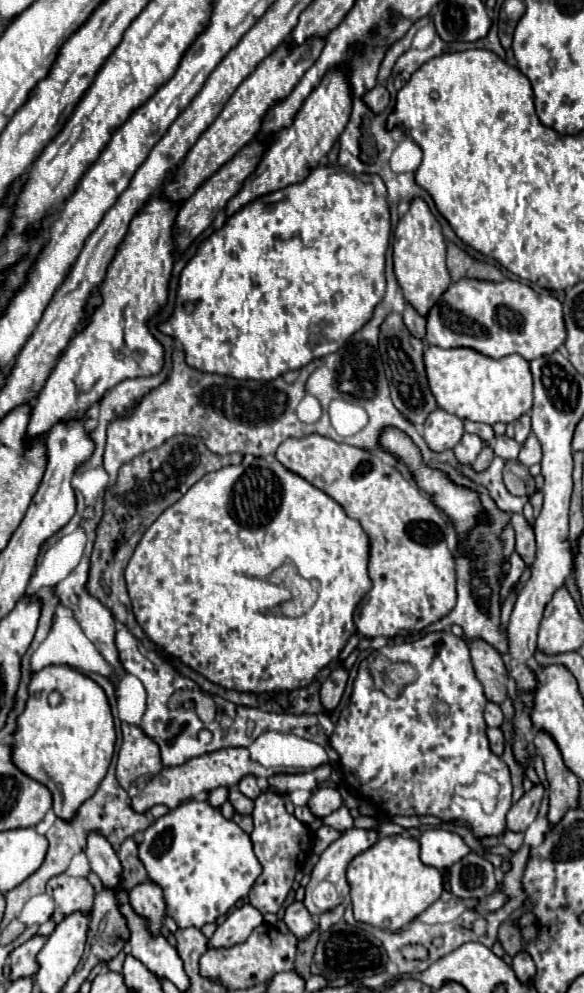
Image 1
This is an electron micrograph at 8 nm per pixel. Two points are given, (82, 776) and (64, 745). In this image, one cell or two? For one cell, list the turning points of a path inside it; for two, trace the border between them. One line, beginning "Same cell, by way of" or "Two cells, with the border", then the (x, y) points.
Same cell, by way of (76, 761)

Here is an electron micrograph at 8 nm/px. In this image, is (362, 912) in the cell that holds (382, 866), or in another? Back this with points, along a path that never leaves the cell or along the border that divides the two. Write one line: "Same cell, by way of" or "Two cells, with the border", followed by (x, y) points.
Same cell, by way of (367, 890)

